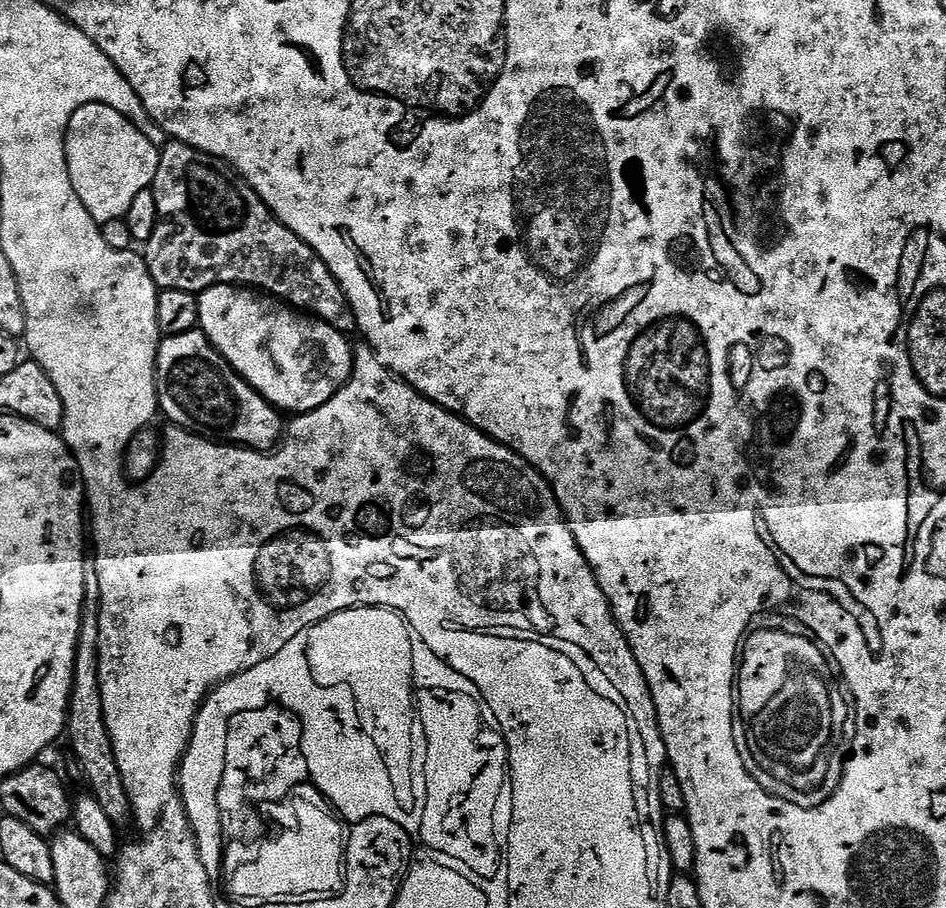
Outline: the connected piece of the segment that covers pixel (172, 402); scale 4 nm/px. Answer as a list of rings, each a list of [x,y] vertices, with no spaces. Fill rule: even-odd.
[[[199,330],[161,339],[156,355],[156,393],[160,395],[159,411],[165,412],[173,425],[225,444],[272,450],[286,432],[280,409],[251,388]]]

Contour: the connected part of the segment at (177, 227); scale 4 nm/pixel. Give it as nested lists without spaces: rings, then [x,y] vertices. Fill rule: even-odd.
[[[169,142],[160,149],[160,161],[158,162],[158,174],[152,183],[151,192],[154,194],[154,202],[158,202],[158,226],[154,230],[152,237],[148,239],[147,244],[143,245],[142,255],[146,266],[150,270],[150,278],[155,282],[157,289],[163,290],[186,290],[187,292],[202,293],[208,288],[213,288],[219,284],[235,284],[253,290],[259,290],[265,294],[271,294],[284,301],[285,304],[309,315],[315,316],[316,319],[326,322],[330,326],[334,326],[334,330],[345,334],[352,334],[357,331],[356,315],[350,306],[350,302],[346,298],[346,294],[342,290],[342,286],[334,278],[334,274],[330,274],[330,270],[326,266],[326,262],[322,262],[322,258],[318,258],[318,254],[306,242],[302,242],[302,238],[298,238],[298,234],[294,234],[290,229],[273,214],[266,206],[266,202],[262,202],[262,198],[239,176],[236,169],[228,163],[227,160],[219,160],[216,156],[211,156],[205,152],[199,152],[197,148],[191,148],[189,144],[181,144],[179,142]]]

